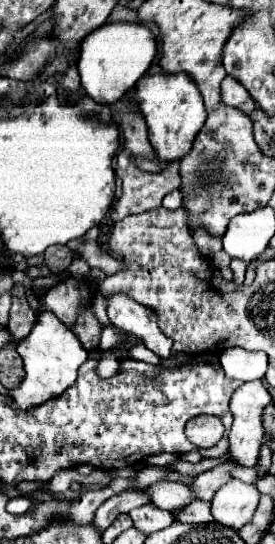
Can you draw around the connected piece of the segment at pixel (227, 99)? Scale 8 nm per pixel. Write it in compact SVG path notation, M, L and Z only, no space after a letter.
M226 77L222 81L222 101L226 105L232 105L232 107L238 107L242 109L244 113L252 113L256 109L256 103L250 99L250 93L242 87L242 83L238 83L234 77Z

